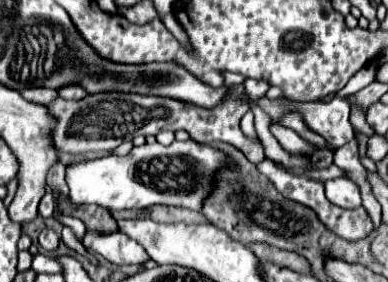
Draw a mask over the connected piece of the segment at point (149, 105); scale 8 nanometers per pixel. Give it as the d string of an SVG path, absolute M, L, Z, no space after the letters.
M236 85L236 93L232 97L226 97L220 105L212 107L212 109L206 109L206 107L198 107L194 103L182 103L178 99L170 99L170 97L156 97L156 95L136 95L136 93L116 93L116 91L110 91L110 93L94 93L94 95L86 95L84 99L78 99L78 101L66 101L62 97L56 97L50 105L46 105L50 117L54 117L54 129L50 133L54 145L62 151L68 151L68 153L86 153L86 151L98 151L98 147L102 145L102 149L114 149L118 147L116 143L124 143L124 141L130 141L134 135L156 135L158 131L162 131L164 127L166 129L172 129L172 131L178 131L178 129L184 129L188 131L190 139L196 141L196 143L212 143L212 141L226 141L230 145L234 145L236 149L240 149L249 161L254 164L258 164L262 161L266 155L264 155L264 145L260 139L252 139L252 137L246 137L242 133L240 128L240 121L242 115L250 109L246 105L244 97L244 85Z

